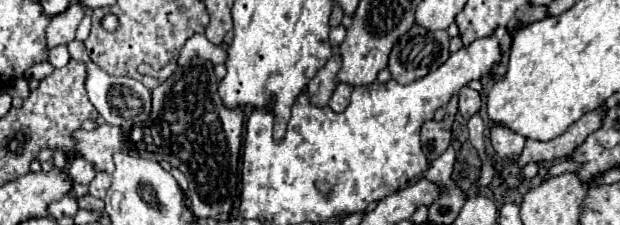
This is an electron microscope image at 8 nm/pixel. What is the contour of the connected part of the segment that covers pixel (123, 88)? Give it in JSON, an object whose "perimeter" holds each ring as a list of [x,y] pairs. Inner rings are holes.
{"perimeter":[[[70,42],[68,44],[68,52],[70,52],[70,58],[72,60],[80,60],[84,66],[86,66],[86,80],[84,80],[84,86],[86,86],[86,92],[88,92],[88,98],[92,102],[92,106],[98,110],[98,114],[112,126],[132,126],[136,122],[144,122],[148,118],[148,112],[152,110],[152,94],[150,90],[134,80],[134,78],[128,78],[128,76],[110,76],[106,74],[100,66],[96,66],[96,62],[88,56],[84,44],[80,42]]]}

